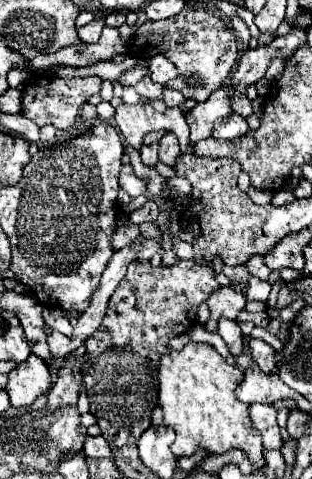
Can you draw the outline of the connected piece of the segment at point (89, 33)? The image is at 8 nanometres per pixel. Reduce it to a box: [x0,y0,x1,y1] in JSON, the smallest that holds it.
[77,19,105,43]

